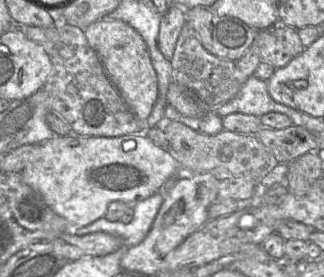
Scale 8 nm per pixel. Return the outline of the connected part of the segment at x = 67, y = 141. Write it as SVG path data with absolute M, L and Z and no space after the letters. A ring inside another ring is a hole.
M69 134L33 144L34 154L21 171L23 181L38 192L56 214L65 218L72 228L80 228L105 216L108 205L120 200L127 205L152 196L162 183L180 167L180 163L166 150L157 146L147 136L128 134L117 137L81 136Z

